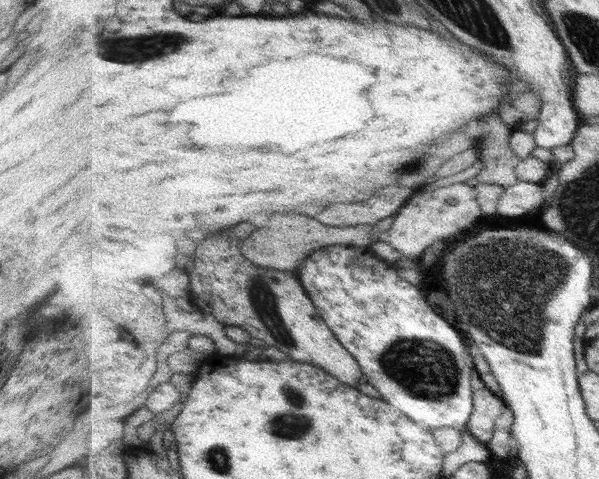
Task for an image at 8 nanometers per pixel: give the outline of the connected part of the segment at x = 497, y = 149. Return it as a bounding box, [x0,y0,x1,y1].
[475,109,521,189]

